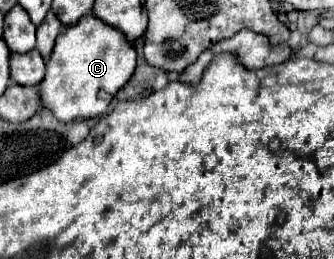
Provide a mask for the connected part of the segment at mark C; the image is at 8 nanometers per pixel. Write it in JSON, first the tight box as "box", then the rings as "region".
{"box":[38,16,136,122],"region":[[[84,16],[78,24],[66,26],[64,32],[58,34],[54,52],[46,62],[46,76],[42,84],[38,84],[40,102],[60,122],[100,116],[116,92],[130,80],[134,68],[136,52],[132,42],[96,16]]]}

